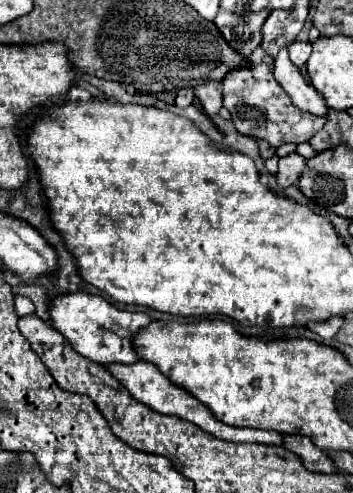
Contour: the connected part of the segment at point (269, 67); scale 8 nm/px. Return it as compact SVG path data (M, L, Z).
M256 48L244 60L248 62L246 66L230 70L228 76L224 76L222 80L224 108L228 108L236 130L244 136L262 138L270 142L274 148L286 142L292 142L292 144L308 142L324 126L326 118L304 112L292 104L290 96L280 88L280 84L272 74L274 58L268 52L264 52L262 48Z

